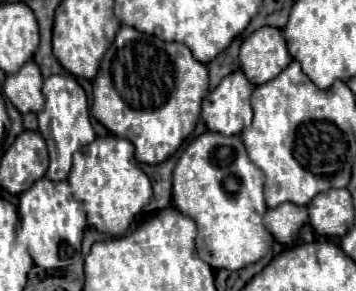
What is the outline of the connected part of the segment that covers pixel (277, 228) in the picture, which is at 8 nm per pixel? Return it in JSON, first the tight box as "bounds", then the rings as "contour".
{"bounds":[264,202,308,244],"contour":[[[284,202],[276,208],[268,208],[264,216],[266,228],[280,244],[292,244],[296,240],[298,230],[308,222],[306,206],[298,206],[292,202]]]}

